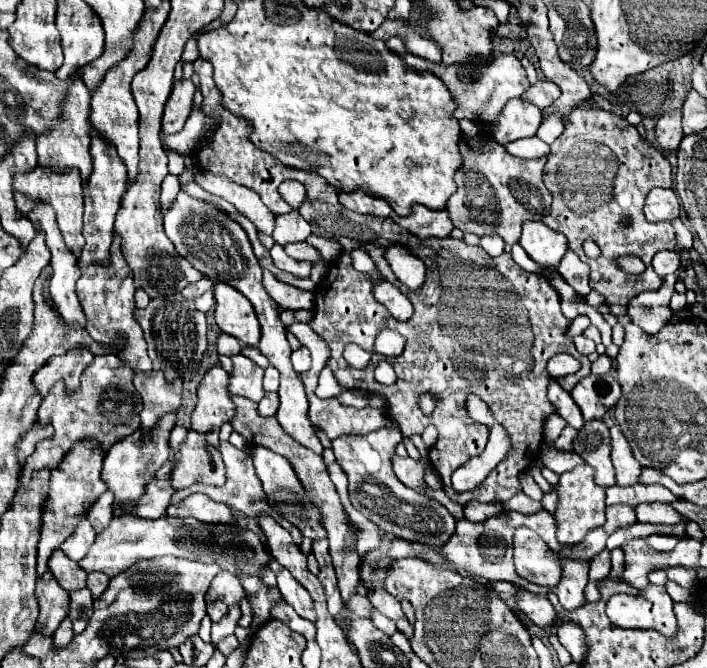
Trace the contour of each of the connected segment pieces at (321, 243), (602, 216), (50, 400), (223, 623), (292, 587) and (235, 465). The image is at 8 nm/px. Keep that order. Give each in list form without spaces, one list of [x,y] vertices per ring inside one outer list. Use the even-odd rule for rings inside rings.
[[[310,235],[306,241],[308,241],[314,249],[318,249],[318,251],[322,253],[322,257],[324,257],[324,259],[328,259],[328,261],[334,261],[334,259],[340,255],[340,251],[342,251],[340,243],[332,241],[332,239],[318,237],[318,235]]]
[[[596,107],[578,109],[572,111],[572,115],[566,121],[564,133],[550,145],[548,163],[544,167],[544,185],[550,189],[554,201],[552,211],[548,217],[542,219],[544,225],[548,225],[554,231],[560,231],[568,239],[568,247],[590,267],[590,287],[606,297],[606,303],[610,305],[610,311],[614,315],[626,313],[626,303],[636,297],[640,291],[656,291],[662,285],[662,279],[652,269],[650,261],[652,257],[662,249],[676,247],[676,235],[672,223],[650,223],[646,221],[642,213],[644,199],[650,189],[654,187],[672,187],[672,165],[662,155],[660,149],[656,149],[652,143],[640,139],[638,129],[632,127],[624,117],[606,113]],[[628,219],[630,225],[622,227],[620,221]],[[586,239],[594,239],[600,247],[602,255],[598,259],[588,259],[582,251],[582,243]],[[620,255],[636,255],[646,263],[646,271],[642,275],[626,275],[622,269],[616,267],[616,257]]]
[[[110,353],[94,357],[94,361],[84,369],[80,379],[80,391],[68,391],[64,383],[56,383],[38,409],[40,423],[50,423],[54,427],[54,435],[52,439],[36,445],[36,451],[28,457],[26,467],[20,473],[20,483],[28,485],[32,473],[42,467],[58,469],[64,455],[72,449],[76,441],[92,437],[98,439],[106,449],[110,449],[118,439],[132,435],[140,425],[138,413],[142,411],[142,399],[132,385],[132,375],[134,371],[124,361],[120,361],[118,355]]]
[[[240,605],[230,607],[230,609],[228,609],[228,613],[226,613],[226,617],[224,617],[224,619],[220,619],[218,623],[214,623],[214,625],[212,625],[212,643],[216,645],[216,643],[218,643],[220,639],[224,639],[226,635],[234,633],[234,627],[238,625],[240,617],[242,617]]]
[[[270,561],[268,567],[276,573],[276,579],[278,579],[278,589],[282,593],[282,599],[286,603],[290,603],[298,615],[302,615],[304,619],[310,619],[310,621],[316,621],[316,613],[314,613],[314,605],[312,605],[312,599],[310,599],[310,593],[290,575],[288,569],[284,569],[278,561]]]
[[[220,441],[220,451],[222,451],[222,457],[224,457],[224,463],[226,463],[226,469],[228,469],[228,481],[226,481],[226,485],[214,487],[216,491],[212,491],[212,493],[210,493],[210,489],[188,487],[188,489],[184,489],[184,491],[178,491],[178,493],[172,497],[172,503],[170,503],[170,505],[180,503],[184,497],[188,497],[188,495],[192,495],[192,493],[206,493],[210,499],[214,499],[214,501],[218,501],[218,503],[226,503],[226,505],[230,505],[230,507],[236,507],[236,511],[240,511],[240,513],[246,515],[246,517],[256,519],[256,515],[262,515],[262,513],[274,517],[274,509],[268,505],[268,501],[266,501],[266,497],[264,497],[264,491],[262,491],[262,483],[260,483],[260,479],[258,479],[256,473],[254,473],[252,457],[250,457],[246,451],[242,451],[242,449],[236,449],[236,447],[230,445],[228,441]]]

